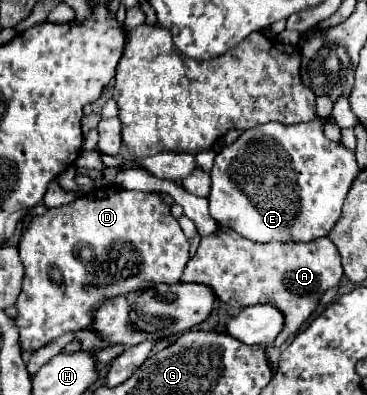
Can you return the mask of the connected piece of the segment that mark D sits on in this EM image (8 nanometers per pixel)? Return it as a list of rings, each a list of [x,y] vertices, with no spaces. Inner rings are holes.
[[[114,184],[86,192],[70,204],[48,208],[46,214],[32,218],[18,246],[22,264],[26,268],[22,292],[16,302],[20,346],[24,350],[38,350],[64,332],[88,328],[98,306],[112,296],[128,294],[158,282],[180,282],[188,262],[188,248],[188,238],[184,236],[178,220],[170,214],[170,206],[158,194],[124,190]]]

